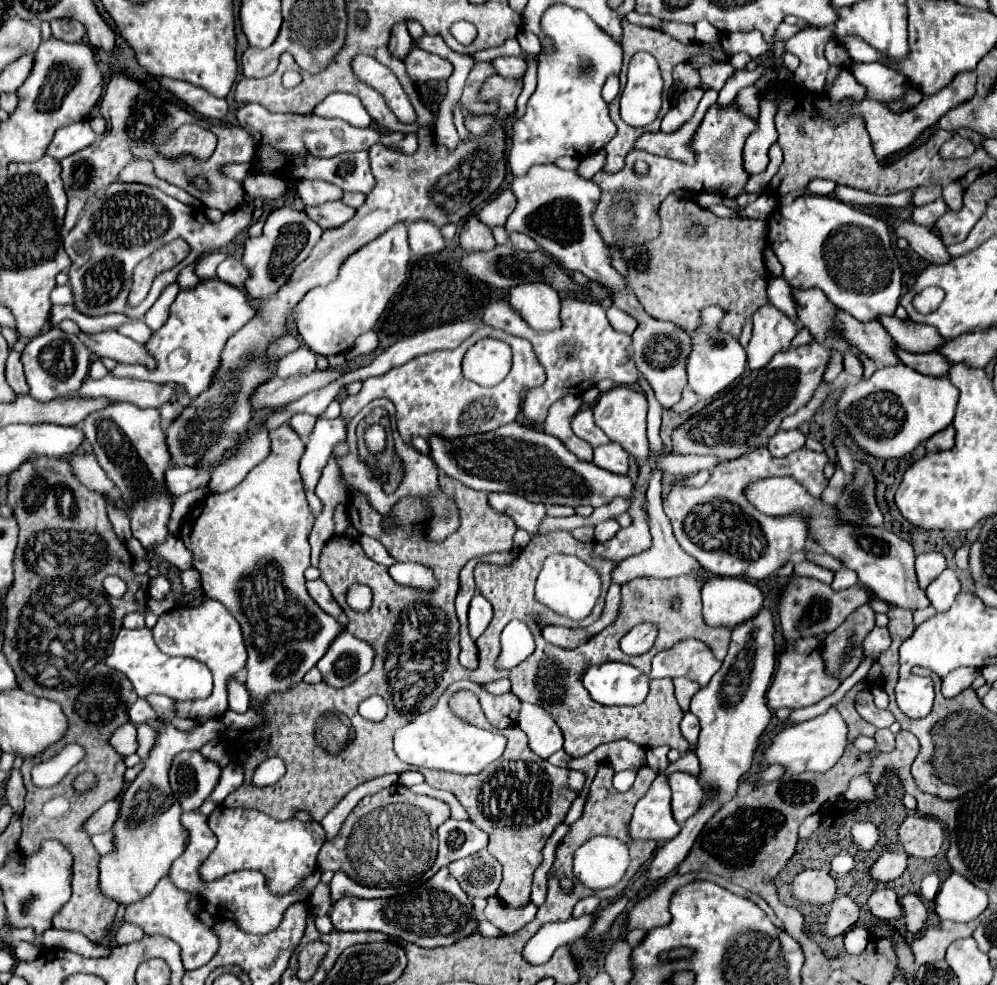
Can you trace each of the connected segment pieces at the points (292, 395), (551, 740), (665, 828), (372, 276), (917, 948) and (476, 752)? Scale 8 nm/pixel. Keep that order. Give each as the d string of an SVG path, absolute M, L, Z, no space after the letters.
M314 370L308 376L294 376L294 378L278 378L272 376L270 380L266 380L266 384L260 384L254 394L250 396L250 404L252 410L262 410L262 408L276 408L276 406L284 406L292 400L298 400L300 396L324 388L324 384L330 384L334 380L338 380L338 376L342 376L344 370Z
M522 704L518 726L526 732L530 748L540 756L548 758L550 754L558 752L562 748L562 732L556 724L556 720L536 704Z
M660 776L638 800L628 824L628 836L632 840L668 842L678 832L680 826L672 818L670 810L670 786L666 784L666 778Z
M396 224L392 230L374 238L370 244L362 246L354 256L342 262L338 278L328 286L312 288L298 306L294 306L294 324L304 344L322 356L342 354L346 356L354 346L354 340L372 330L382 312L386 310L390 298L406 280L410 260L408 232L406 224Z
M942 922L940 928L928 928L912 944L912 950L914 950L914 956L916 956L916 964L932 964L932 962L944 960L946 948L954 940L970 936L974 932L974 924L976 922L970 922L968 924L970 928L962 926L962 930L952 930L952 922Z
M469 680L457 681L457 690L444 690L444 694L438 698L434 708L416 714L412 722L398 728L398 732L394 734L394 750L402 762L418 768L436 768L436 770L448 770L458 774L478 774L504 754L506 748L504 736L466 724L464 720L456 718L450 712L448 698L454 692L464 689L464 681Z

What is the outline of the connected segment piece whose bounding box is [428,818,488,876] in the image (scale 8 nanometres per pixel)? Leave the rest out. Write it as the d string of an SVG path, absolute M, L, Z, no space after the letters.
M446 820L438 826L438 858L436 864L428 870L428 876L438 872L442 866L448 866L450 862L458 858L466 858L488 844L486 832L482 832L478 826L474 826L468 820Z

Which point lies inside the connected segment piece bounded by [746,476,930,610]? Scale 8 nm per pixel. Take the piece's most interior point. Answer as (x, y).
(884, 563)

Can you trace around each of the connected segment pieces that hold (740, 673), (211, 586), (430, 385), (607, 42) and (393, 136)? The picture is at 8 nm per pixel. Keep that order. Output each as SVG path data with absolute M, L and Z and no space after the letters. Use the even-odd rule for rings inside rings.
M762 608L756 618L732 630L730 650L722 662L722 668L712 676L706 688L694 694L690 702L689 711L700 718L702 726L696 756L700 760L698 780L706 796L710 796L710 792L734 796L740 778L752 766L760 734L772 720L772 712L766 706L766 690L776 668L776 654L778 646L774 642L774 612Z
M288 424L270 432L272 452L270 456L252 468L242 484L230 492L210 492L198 508L190 510L186 516L180 538L194 552L194 568L202 576L202 590L208 598L220 600L238 620L244 632L244 642L248 650L246 664L246 688L250 694L250 708L246 714L236 714L228 710L222 716L226 728L232 730L256 730L266 724L262 716L262 706L272 692L284 692L302 682L304 674L318 664L326 654L326 648L334 642L338 632L344 632L330 614L322 612L306 592L304 570L310 566L310 544L308 534L312 530L312 512L306 504L302 492L302 480L298 474L298 460L304 452L304 442L290 430Z
M484 326L454 350L428 352L426 356L416 356L414 360L406 362L402 368L392 368L390 372L386 372L386 376L362 380L362 390L356 396L348 396L342 400L340 416L342 420L350 422L370 400L386 396L396 406L398 432L406 444L410 444L414 436L422 436L426 440L428 436L442 436L442 438L474 436L474 434L484 434L484 432L496 430L498 426L510 424L520 412L522 392L526 388L540 386L544 380L546 380L544 368L538 362L528 340ZM484 336L504 340L512 348L512 370L498 386L492 386L492 388L482 388L462 376L462 356L476 340Z
M556 4L542 16L542 30L554 40L554 48L544 48L538 56L538 86L530 96L526 112L516 120L512 132L512 146L508 152L508 164L514 176L524 176L534 164L554 164L560 156L584 158L602 150L614 136L616 126L608 116L608 104L602 100L600 90L610 74L618 74L622 66L622 46L606 32L602 32L586 12Z
M247 104L237 111L239 125L248 130L256 142L264 140L274 144L276 148L284 152L298 152L306 154L310 152L312 156L328 158L336 156L340 152L358 152L358 150L368 150L372 144L384 144L392 150L400 150L404 154L412 154L418 148L416 136L402 134L402 132L382 132L378 128L354 128L342 120L326 120L320 116L296 116L296 114L272 114L260 104Z

